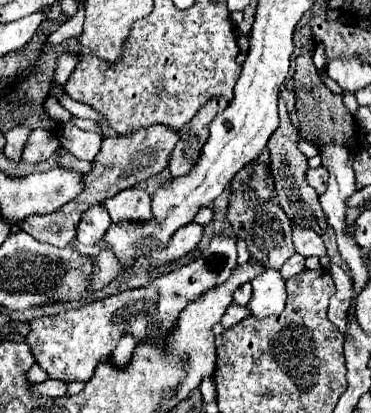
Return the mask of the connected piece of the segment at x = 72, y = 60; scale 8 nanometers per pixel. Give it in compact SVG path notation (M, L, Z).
M62 54L58 58L58 68L56 68L56 74L54 74L54 84L58 88L62 88L66 84L66 80L72 74L72 70L76 68L76 64L78 64L76 54Z

